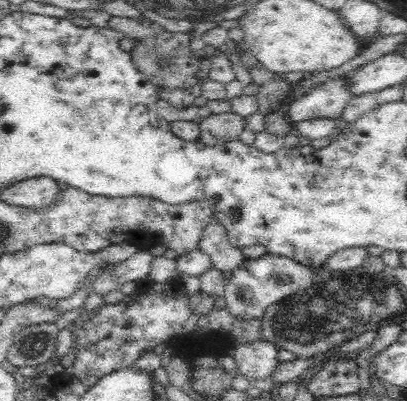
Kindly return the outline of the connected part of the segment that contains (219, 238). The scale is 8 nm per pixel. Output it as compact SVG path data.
M217 221L206 227L199 249L208 255L211 267L221 272L235 270L245 259L240 253L230 253L232 245L227 232Z

